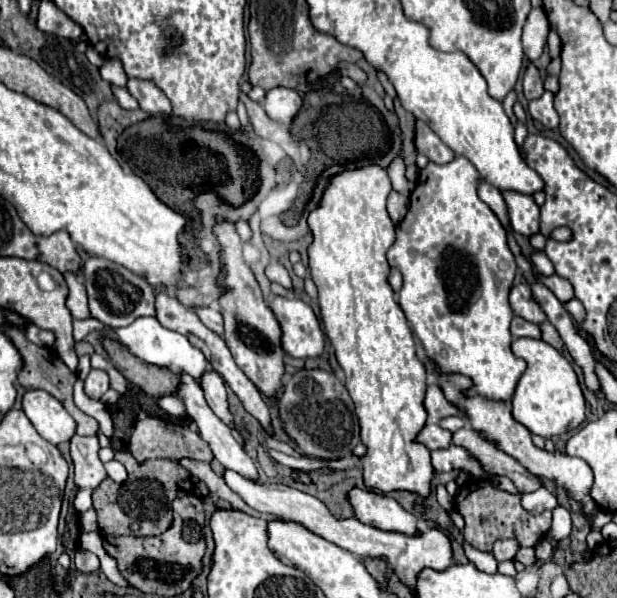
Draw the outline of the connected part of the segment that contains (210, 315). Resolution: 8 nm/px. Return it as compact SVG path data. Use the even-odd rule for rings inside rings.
M195 308L195 312L207 328L211 328L215 334L223 336L223 318L219 312L215 312L213 308Z

